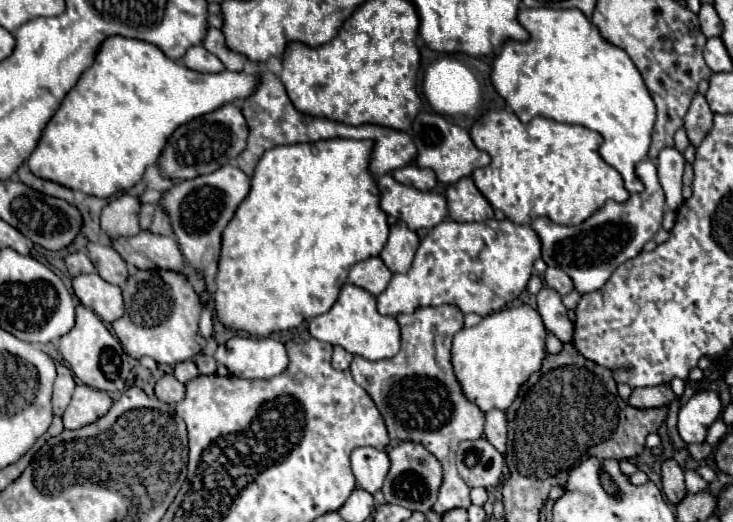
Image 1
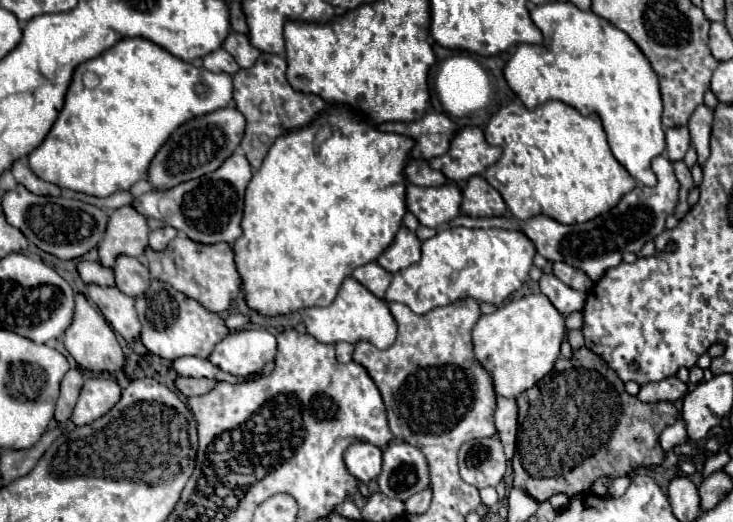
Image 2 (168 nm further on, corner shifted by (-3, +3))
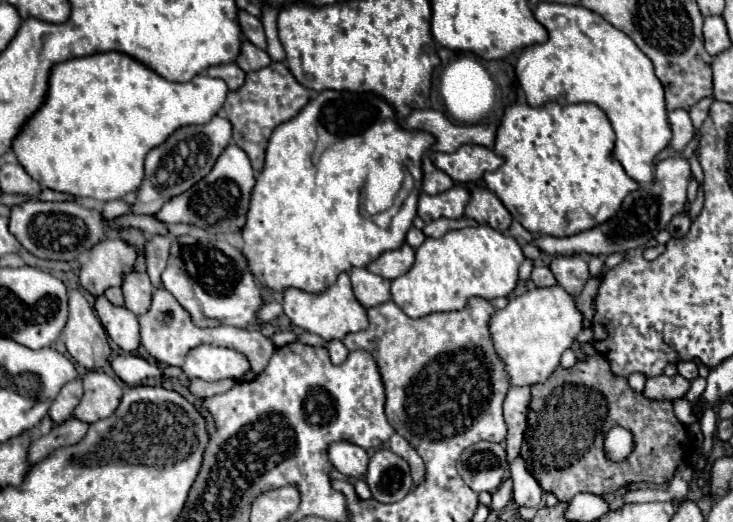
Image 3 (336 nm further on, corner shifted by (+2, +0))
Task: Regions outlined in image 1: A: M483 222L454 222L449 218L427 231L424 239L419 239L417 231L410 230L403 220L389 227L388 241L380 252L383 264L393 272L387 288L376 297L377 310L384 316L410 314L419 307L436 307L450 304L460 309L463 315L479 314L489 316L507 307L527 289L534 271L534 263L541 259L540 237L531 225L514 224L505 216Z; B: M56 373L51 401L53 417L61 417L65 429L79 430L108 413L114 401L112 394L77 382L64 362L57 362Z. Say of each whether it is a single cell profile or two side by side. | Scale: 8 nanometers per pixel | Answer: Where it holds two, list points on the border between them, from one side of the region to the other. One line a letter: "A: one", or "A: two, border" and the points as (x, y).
A: two, border (421, 239), (409, 267), (405, 271), (393, 273)
B: two, border (77, 382), (70, 401), (61, 417)

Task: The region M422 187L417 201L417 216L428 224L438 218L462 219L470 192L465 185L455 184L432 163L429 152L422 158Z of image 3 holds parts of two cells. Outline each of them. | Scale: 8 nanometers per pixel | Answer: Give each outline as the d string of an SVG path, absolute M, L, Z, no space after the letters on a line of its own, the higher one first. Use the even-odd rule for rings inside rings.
M429 152L424 153L421 162L423 172L421 192L436 195L455 186L454 181L452 181L447 174L444 174L444 172L434 166Z
M455 184L440 194L431 195L421 192L417 201L417 216L428 224L438 218L462 219L470 192L465 185Z

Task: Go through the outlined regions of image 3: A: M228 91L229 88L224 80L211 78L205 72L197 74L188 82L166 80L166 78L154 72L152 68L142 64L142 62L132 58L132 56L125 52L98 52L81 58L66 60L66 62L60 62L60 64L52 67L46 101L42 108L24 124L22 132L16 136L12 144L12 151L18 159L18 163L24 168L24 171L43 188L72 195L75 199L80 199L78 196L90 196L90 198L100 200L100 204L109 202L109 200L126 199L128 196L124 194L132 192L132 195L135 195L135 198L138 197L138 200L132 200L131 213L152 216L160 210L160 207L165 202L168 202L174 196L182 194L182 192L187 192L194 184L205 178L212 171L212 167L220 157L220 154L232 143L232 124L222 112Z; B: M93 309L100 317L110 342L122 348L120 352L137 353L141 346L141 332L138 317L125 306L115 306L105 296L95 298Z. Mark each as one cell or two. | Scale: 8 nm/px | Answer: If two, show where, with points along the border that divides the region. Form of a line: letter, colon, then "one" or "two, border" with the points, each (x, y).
A: two, border (221, 112), (203, 123), (178, 127), (154, 147), (145, 156), (144, 175), (135, 195)
B: one

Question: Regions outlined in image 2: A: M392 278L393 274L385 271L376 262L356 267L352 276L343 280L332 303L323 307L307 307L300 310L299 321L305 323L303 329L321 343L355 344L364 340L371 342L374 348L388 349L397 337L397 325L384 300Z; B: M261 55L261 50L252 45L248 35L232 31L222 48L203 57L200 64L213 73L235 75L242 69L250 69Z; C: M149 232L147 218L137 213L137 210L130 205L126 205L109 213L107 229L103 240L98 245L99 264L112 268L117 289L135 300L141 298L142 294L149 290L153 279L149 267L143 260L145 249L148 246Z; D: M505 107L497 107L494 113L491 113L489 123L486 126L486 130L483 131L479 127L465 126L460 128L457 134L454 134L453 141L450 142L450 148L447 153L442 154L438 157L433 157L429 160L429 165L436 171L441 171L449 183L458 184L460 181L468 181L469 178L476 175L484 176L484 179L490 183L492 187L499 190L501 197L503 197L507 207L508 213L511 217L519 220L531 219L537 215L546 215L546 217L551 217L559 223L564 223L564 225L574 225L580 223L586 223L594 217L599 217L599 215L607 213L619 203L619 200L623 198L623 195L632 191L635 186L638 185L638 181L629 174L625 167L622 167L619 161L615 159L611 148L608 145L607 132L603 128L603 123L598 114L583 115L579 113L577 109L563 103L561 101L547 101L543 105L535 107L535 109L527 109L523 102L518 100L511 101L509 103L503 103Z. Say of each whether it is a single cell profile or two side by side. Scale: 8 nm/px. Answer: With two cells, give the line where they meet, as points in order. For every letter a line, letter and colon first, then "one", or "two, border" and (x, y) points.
A: two, border (352, 276), (375, 296), (383, 299)
B: two, border (221, 48), (232, 57), (242, 67)
C: two, border (142, 259), (121, 254), (115, 260), (112, 267)
D: two, border (484, 131), (484, 138), (490, 144), (498, 146), (501, 150), (501, 155), (483, 174)

